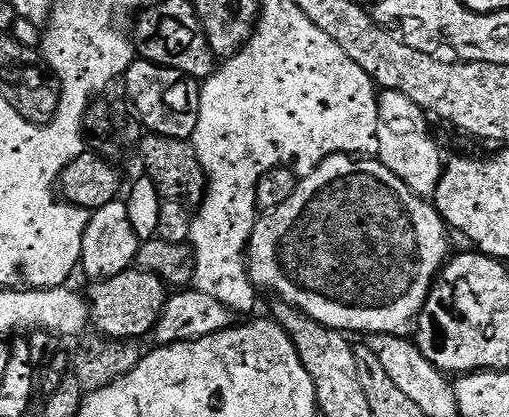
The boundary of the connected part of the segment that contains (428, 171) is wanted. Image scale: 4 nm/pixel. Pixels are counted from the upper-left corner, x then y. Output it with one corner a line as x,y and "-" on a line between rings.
383,90
378,97
378,160
386,168
394,171
410,191
428,199
433,196
440,182
442,161
440,165
440,149
432,138
432,129
428,126
429,114
410,99
410,95
402,95
398,91

